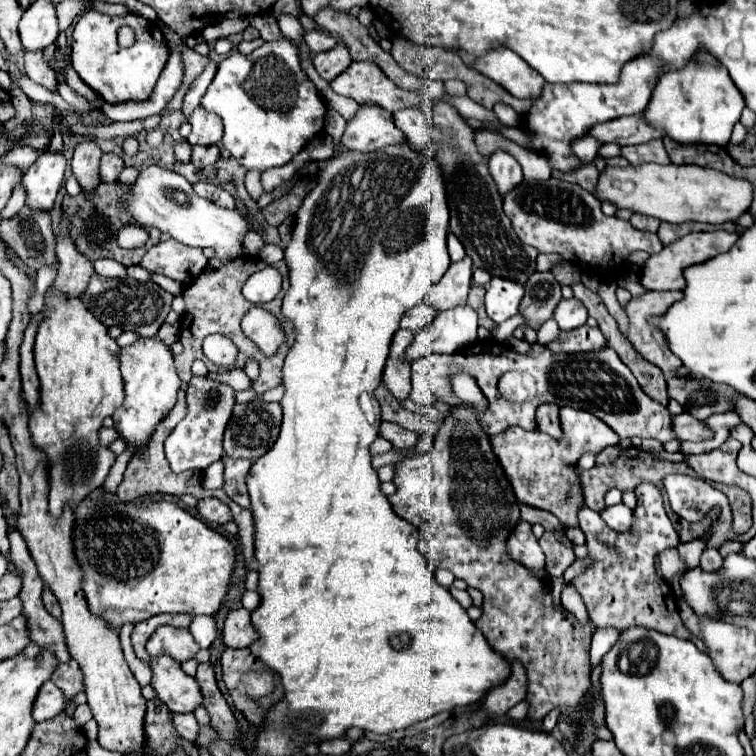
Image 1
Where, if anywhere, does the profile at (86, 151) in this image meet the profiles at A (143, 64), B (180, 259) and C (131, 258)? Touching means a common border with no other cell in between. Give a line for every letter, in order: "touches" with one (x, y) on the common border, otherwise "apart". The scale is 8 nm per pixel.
A: apart
B: apart
C: touches (92, 192)

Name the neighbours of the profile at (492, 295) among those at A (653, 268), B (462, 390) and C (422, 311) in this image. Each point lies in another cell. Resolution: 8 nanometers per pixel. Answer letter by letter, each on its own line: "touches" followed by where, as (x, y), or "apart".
A: apart
B: apart
C: apart

